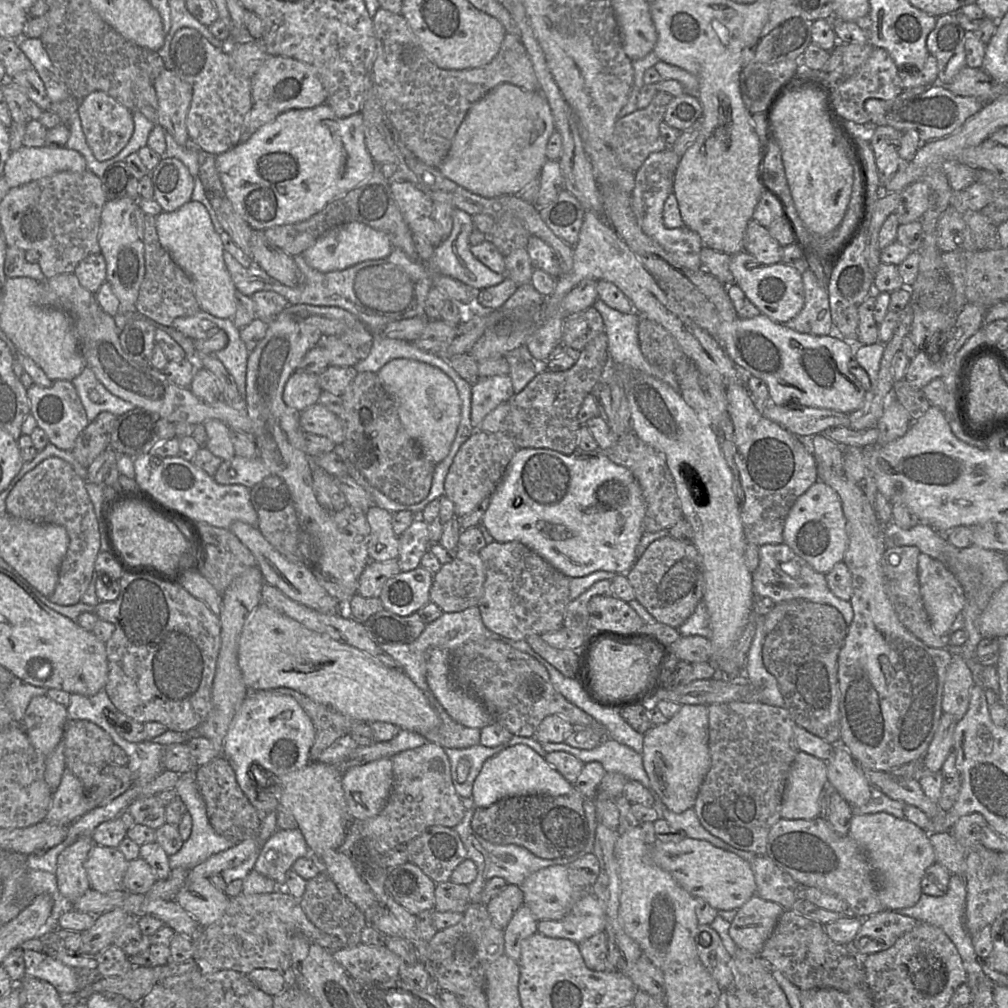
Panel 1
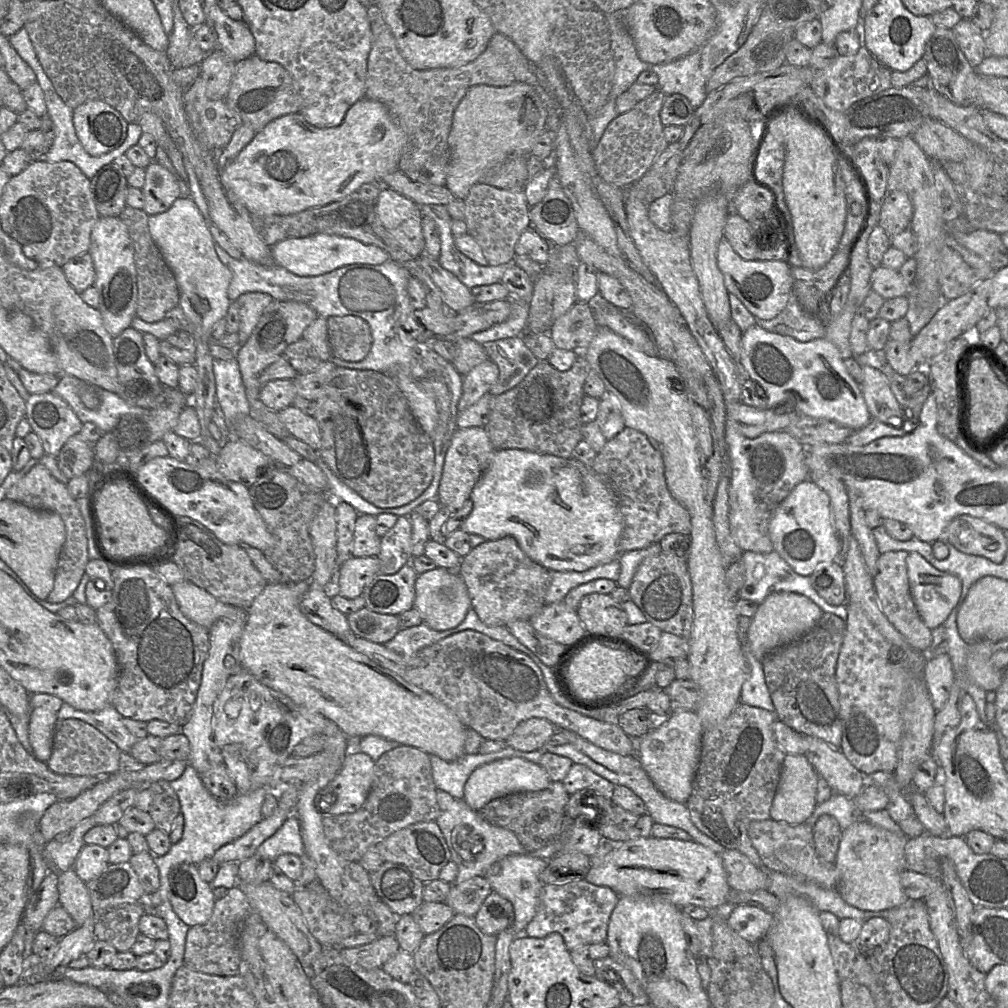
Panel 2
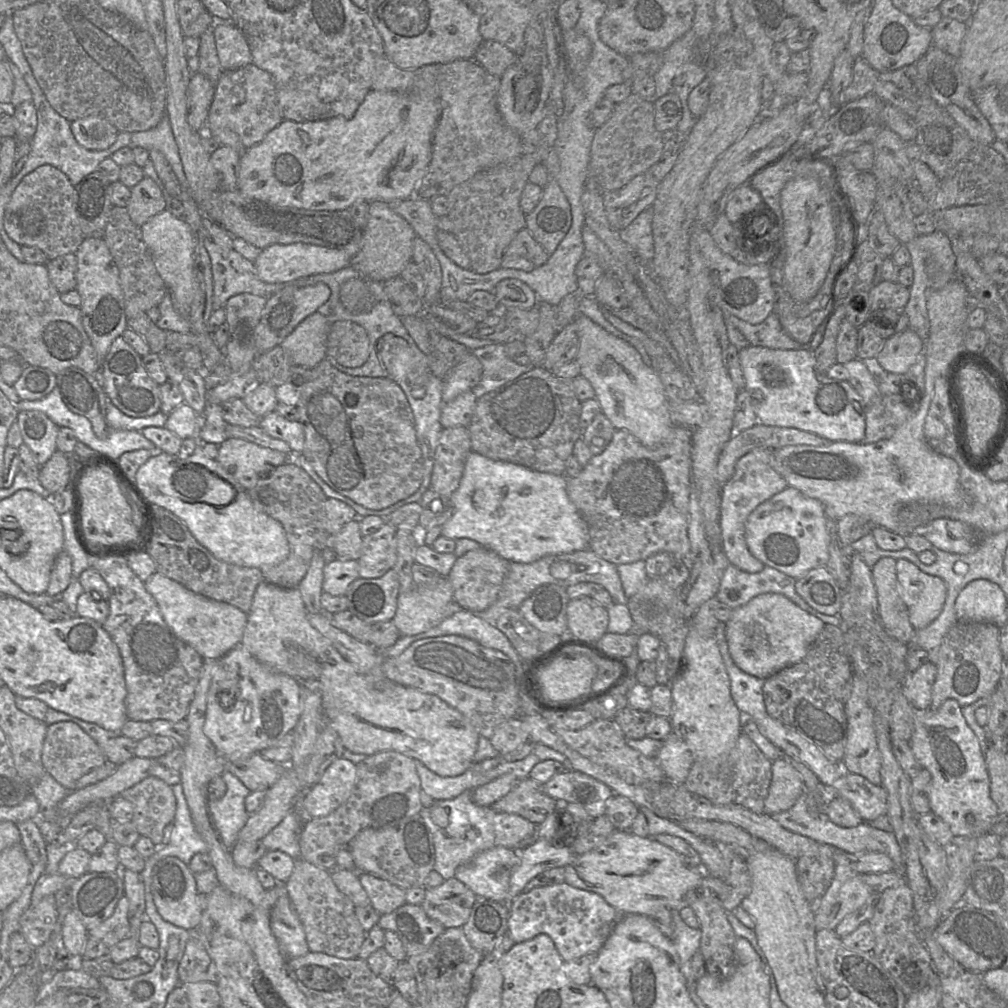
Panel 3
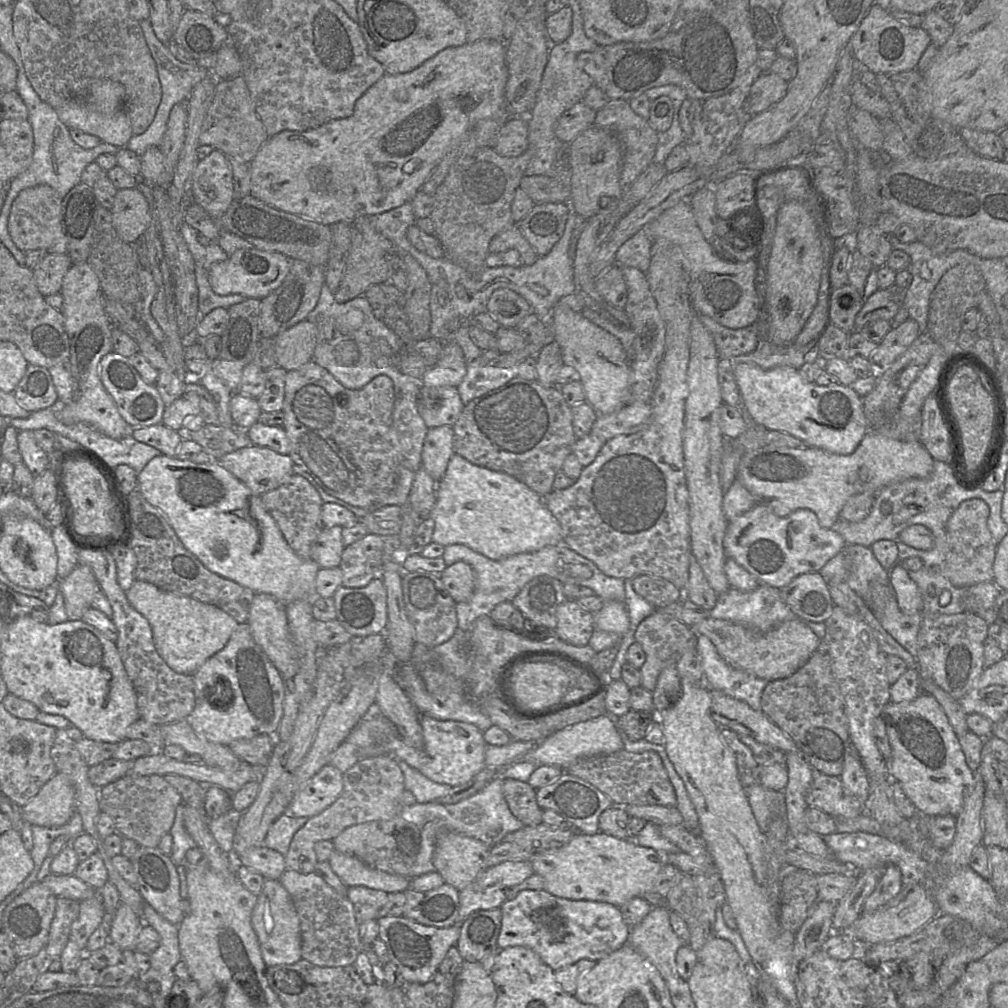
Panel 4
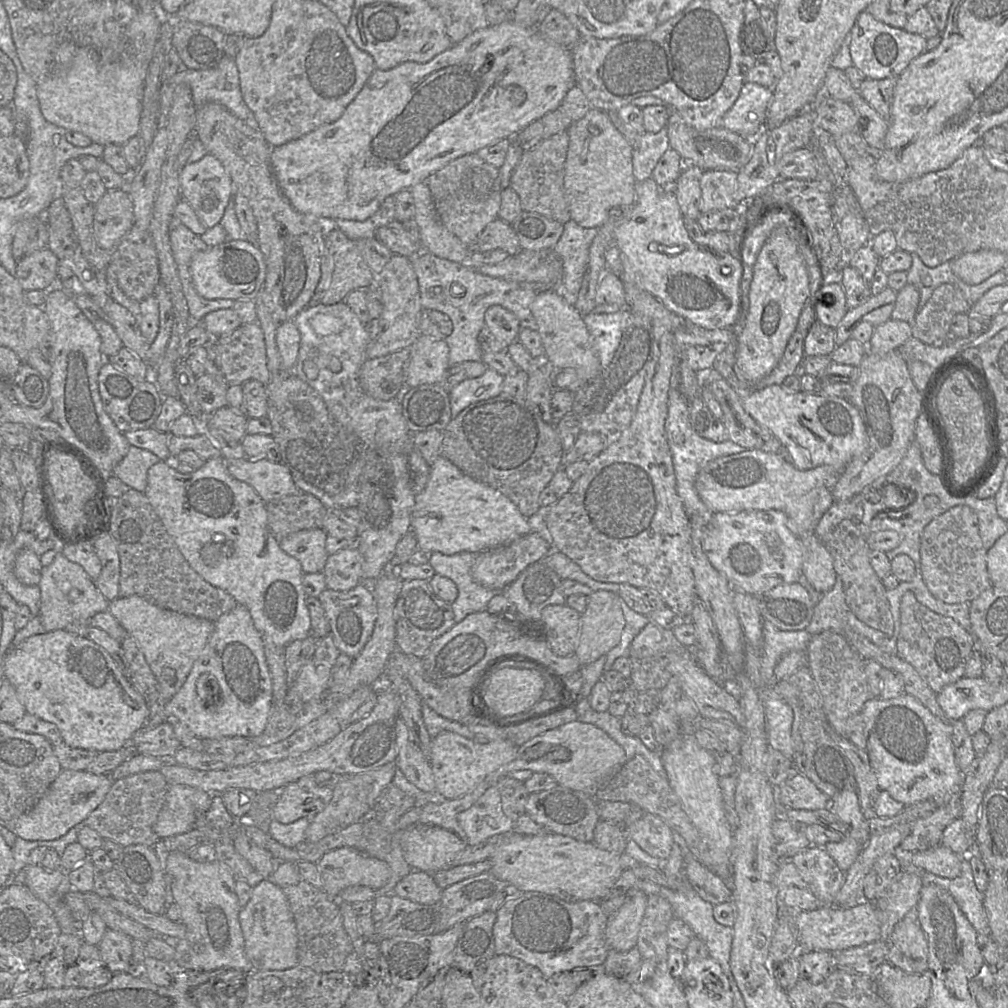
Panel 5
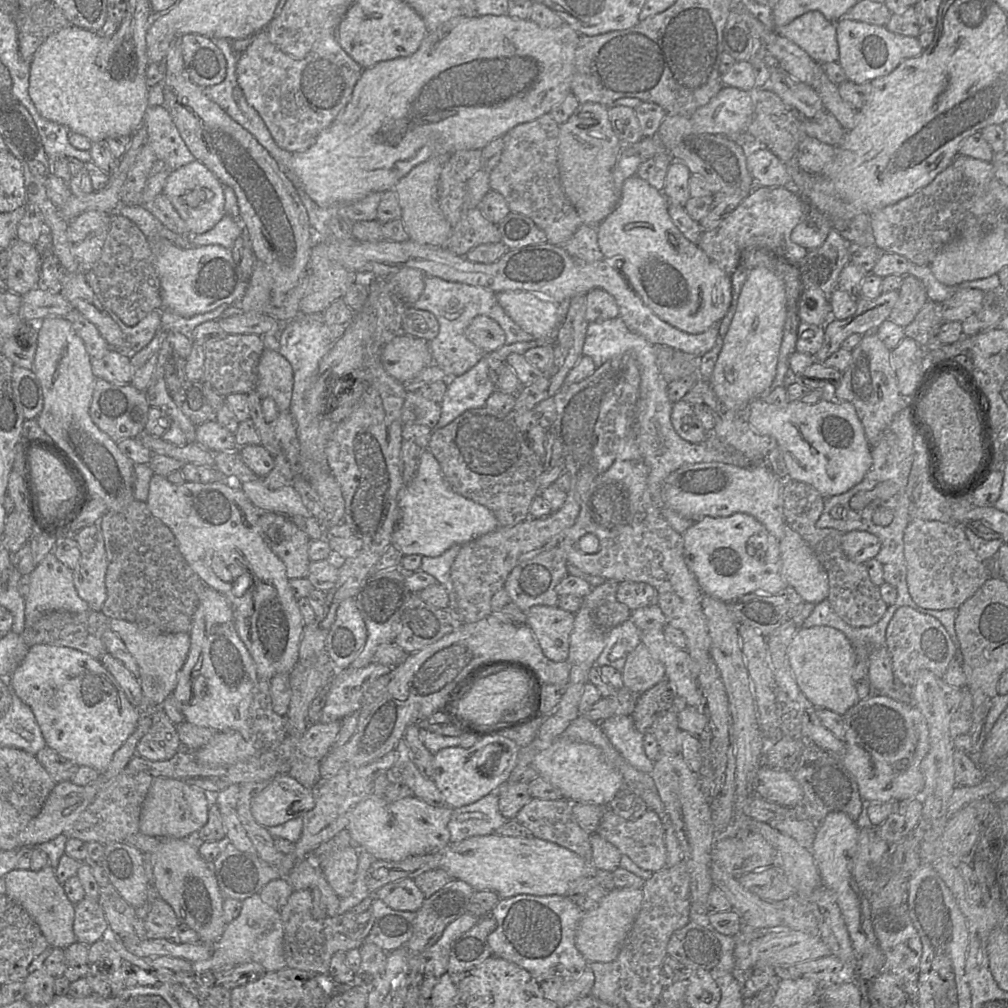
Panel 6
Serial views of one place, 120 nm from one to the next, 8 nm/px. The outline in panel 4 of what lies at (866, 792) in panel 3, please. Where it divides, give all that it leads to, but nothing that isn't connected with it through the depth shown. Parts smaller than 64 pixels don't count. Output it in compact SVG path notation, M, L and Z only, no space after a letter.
M814 772L805 797L808 808L815 808L838 818L854 818L866 813L865 804L847 794L841 778Z

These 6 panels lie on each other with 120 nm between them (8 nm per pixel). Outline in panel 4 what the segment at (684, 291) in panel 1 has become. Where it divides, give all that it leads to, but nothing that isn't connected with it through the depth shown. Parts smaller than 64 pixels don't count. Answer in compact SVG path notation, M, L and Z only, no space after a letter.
M738 363L734 374L742 400L757 425L791 434L810 447L848 455L855 451L869 430L863 397L850 386L835 383L821 386L808 382L798 369L779 366L764 369L751 363Z

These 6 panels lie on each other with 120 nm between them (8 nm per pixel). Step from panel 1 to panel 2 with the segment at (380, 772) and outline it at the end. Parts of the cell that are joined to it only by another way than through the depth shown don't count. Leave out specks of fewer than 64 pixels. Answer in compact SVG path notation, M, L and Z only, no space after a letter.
M358 752L347 754L335 777L314 798L323 815L340 815L357 811L365 802L374 780L375 760Z

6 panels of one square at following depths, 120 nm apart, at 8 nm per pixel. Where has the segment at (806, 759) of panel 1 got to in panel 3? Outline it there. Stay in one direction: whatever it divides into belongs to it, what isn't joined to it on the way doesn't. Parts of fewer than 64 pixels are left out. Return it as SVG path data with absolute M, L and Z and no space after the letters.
M786 760L771 761L772 779L764 801L764 814L772 816L794 806L806 792L797 770Z

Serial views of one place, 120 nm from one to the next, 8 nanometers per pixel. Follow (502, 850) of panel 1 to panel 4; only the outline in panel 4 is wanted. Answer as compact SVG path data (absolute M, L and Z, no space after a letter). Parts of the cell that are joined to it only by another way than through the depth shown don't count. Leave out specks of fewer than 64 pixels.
M495 777L481 790L455 804L415 803L401 808L398 816L414 823L420 829L422 837L421 851L410 872L411 879L428 872L436 872L433 856L437 838L442 831L454 831L477 839L488 846L495 846L507 834L525 826L510 812L502 793L502 781L503 779Z

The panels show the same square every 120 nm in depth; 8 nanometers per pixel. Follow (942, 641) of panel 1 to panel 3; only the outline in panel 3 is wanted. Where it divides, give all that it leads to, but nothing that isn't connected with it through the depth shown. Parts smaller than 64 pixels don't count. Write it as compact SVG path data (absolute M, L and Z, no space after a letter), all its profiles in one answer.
M883 557L872 568L878 614L885 631L891 637L903 644L913 645L917 630L909 620L907 606L900 595L896 565L896 559Z

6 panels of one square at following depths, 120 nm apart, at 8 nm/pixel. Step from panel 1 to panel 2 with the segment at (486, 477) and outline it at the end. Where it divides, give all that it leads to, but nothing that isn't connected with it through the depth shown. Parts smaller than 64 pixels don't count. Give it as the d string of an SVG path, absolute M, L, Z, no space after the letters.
M483 427L457 428L446 452L438 489L438 500L452 511L459 510L488 467L495 449Z

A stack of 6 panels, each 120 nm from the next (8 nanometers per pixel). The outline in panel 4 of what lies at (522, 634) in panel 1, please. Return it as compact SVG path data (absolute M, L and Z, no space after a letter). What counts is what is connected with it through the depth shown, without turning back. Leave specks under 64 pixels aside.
M466 562L447 566L439 577L455 603L465 602L471 598L475 588L475 573Z

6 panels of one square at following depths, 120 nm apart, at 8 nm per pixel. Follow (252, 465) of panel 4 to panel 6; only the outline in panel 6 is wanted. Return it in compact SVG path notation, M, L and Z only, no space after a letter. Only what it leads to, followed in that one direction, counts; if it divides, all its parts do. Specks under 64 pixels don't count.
M256 478L243 483L241 489L260 511L277 512L287 517L312 516L292 485L271 490L265 486L262 478Z

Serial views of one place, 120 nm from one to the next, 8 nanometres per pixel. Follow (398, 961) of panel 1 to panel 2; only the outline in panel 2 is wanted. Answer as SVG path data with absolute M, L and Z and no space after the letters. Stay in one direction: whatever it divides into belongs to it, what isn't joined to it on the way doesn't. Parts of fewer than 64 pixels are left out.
M394 936L378 937L372 943L340 950L340 955L348 962L365 969L381 968L400 951Z

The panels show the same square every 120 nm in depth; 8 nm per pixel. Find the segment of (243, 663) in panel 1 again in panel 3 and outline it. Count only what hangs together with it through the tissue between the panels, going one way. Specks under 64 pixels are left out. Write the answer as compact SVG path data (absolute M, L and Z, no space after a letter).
M267 581L261 582L256 588L251 608L248 612L248 621L243 633L240 645L249 651L262 664L277 672L293 678L299 685L319 693L322 702L322 708L326 724L330 725L339 735L342 745L345 750L349 750L356 754L371 756L379 752L394 751L404 754L416 762L422 763L433 773L442 777L455 777L465 772L474 764L474 755L477 750L478 739L481 736L476 729L471 725L467 718L458 710L448 705L439 697L424 693L420 690L404 686L395 682L391 682L385 686L373 686L368 680L360 674L355 667L348 662L334 648L329 639L324 637L316 628L314 628L309 620L301 593L298 588L283 588L273 585Z

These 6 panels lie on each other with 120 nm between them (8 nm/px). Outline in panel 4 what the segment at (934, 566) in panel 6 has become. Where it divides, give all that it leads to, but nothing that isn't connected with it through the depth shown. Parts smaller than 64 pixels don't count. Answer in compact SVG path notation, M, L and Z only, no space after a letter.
M981 499L963 501L951 514L946 526L946 555L941 575L958 588L966 588L978 583L992 581L993 564L997 544L988 528L989 507Z

